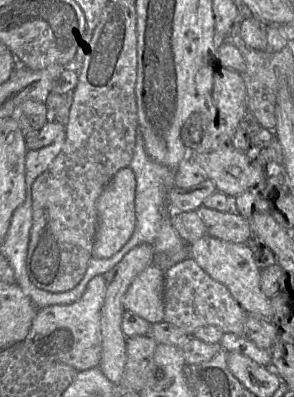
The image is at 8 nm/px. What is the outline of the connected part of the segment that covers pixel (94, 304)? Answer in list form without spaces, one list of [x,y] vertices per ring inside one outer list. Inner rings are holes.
[[[96,275],[88,282],[83,296],[77,302],[37,309],[24,344],[39,359],[65,363],[77,371],[99,367],[102,349],[101,310],[105,293],[104,275]]]

